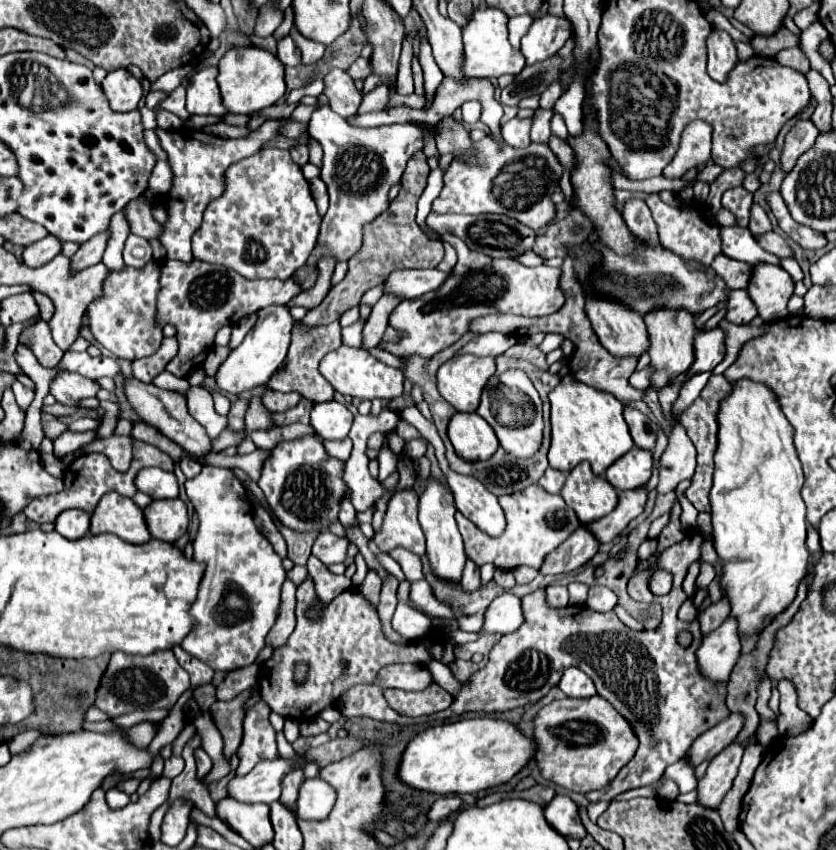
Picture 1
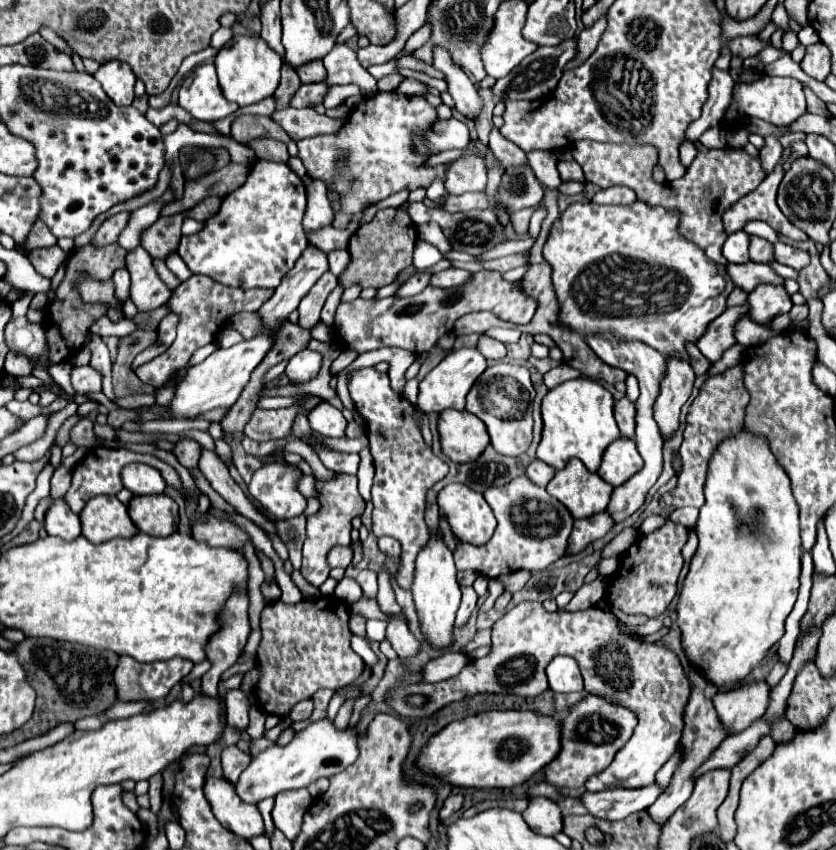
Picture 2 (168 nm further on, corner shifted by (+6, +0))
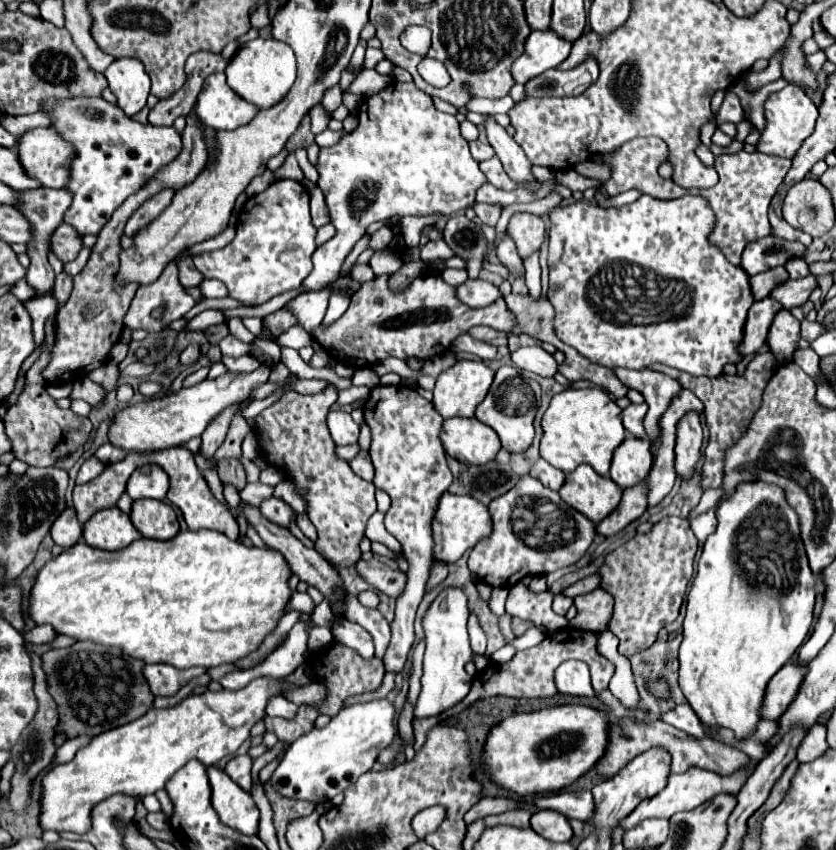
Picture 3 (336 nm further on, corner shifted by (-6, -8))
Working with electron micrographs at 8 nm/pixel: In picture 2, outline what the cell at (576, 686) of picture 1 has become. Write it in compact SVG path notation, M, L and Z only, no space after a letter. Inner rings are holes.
M557 655L547 665L549 687L555 693L569 693L583 689L583 677L579 673L579 665L569 655Z

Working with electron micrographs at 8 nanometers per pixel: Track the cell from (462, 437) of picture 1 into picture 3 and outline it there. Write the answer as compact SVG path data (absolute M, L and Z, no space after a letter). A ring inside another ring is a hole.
M477 417L447 419L443 423L441 441L445 453L465 465L485 465L493 461L501 449L497 433L493 433L493 429L489 429L485 423L477 421Z

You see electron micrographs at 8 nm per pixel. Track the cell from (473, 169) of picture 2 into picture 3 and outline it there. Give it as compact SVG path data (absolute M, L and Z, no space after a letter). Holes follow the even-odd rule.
M475 203L473 205L473 211L485 225L495 225L497 219L501 217L501 209L503 209L503 205L499 205L499 203Z

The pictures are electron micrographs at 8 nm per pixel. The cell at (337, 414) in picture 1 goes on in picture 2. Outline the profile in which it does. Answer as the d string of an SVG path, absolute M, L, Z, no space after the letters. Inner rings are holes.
M321 401L317 407L313 407L307 417L309 417L313 433L325 435L325 437L343 437L345 435L345 427L347 427L345 417L341 415L339 409L335 409L327 401Z

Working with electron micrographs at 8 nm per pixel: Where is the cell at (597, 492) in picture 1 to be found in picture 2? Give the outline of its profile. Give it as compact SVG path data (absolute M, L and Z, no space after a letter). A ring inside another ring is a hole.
M569 459L565 469L549 481L547 493L559 499L575 519L583 519L607 509L613 485L587 471L579 459Z

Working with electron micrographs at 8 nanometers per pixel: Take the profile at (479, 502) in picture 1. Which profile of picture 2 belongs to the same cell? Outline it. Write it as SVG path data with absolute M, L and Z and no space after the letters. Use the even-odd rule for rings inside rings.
M453 483L437 495L439 515L447 519L451 533L465 543L483 545L497 525L485 497L467 485Z

